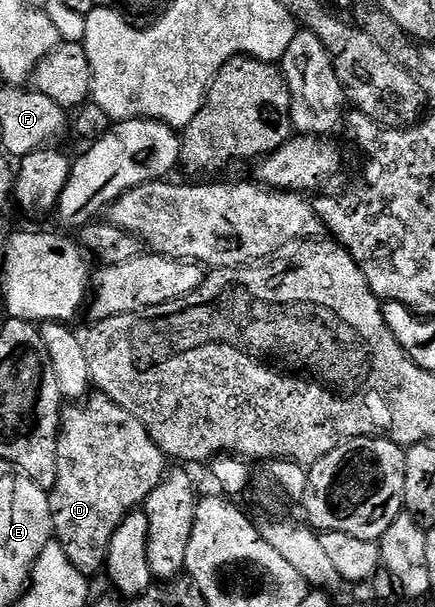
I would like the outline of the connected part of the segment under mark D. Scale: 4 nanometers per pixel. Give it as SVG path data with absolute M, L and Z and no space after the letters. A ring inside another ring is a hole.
M100 392L94 393L92 396L86 397L80 404L73 406L64 411L61 420L61 434L57 438L57 455L59 456L59 476L55 480L52 490L48 491L49 507L53 513L53 532L55 540L63 548L63 552L67 552L67 560L71 560L71 564L75 564L75 568L79 568L79 572L86 576L94 576L93 574L102 573L105 557L109 551L111 544L111 536L115 536L115 528L119 528L119 524L123 524L123 520L128 514L133 513L147 500L147 496L151 496L151 492L155 492L155 488L164 480L167 473L167 455L163 453L157 446L157 442L149 435L147 428L137 419L131 412L127 412L127 408L119 408L119 404L115 404L109 397Z

